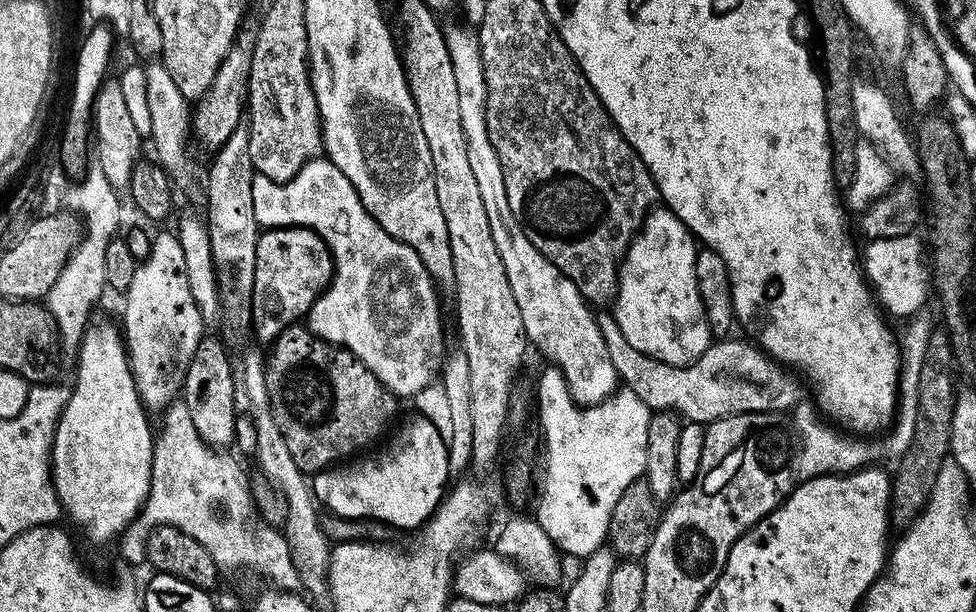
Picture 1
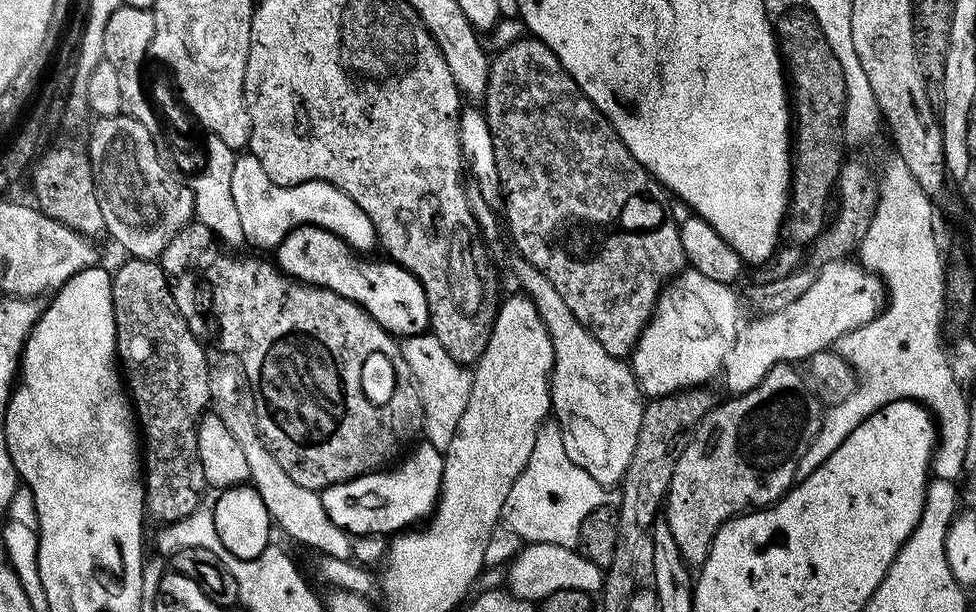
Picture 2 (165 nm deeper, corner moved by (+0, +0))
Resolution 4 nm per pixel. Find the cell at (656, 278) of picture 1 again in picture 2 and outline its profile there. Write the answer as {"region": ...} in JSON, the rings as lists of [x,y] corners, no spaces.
{"region":[[[850,258],[828,262],[809,290],[786,310],[759,314],[753,322],[744,319],[743,299],[738,298],[733,290],[733,287],[710,280],[695,270],[685,270],[679,276],[672,277],[660,293],[652,319],[648,321],[630,357],[632,374],[645,397],[670,395],[681,391],[682,385],[685,389],[707,385],[708,379],[722,367],[726,384],[733,391],[731,393],[750,392],[765,383],[764,378],[774,366],[782,362],[794,364],[796,360],[805,361],[815,353],[827,351],[850,330],[872,321],[887,303],[887,288],[883,280]]]}

